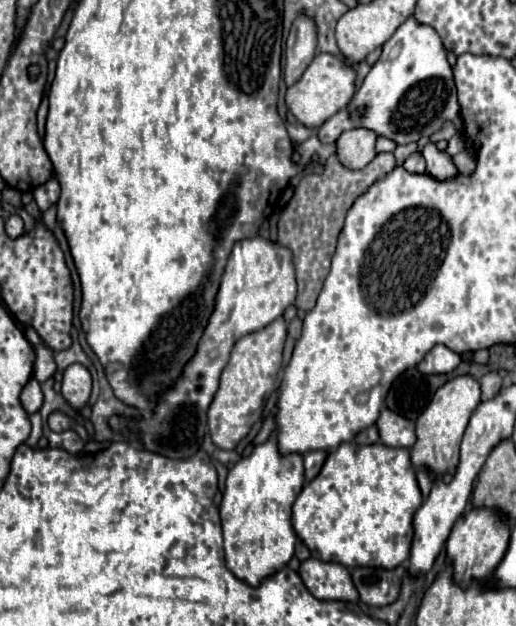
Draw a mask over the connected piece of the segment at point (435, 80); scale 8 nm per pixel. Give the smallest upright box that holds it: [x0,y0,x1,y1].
[317,17,465,145]

